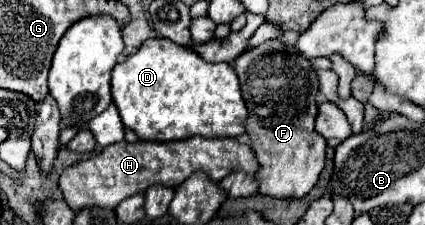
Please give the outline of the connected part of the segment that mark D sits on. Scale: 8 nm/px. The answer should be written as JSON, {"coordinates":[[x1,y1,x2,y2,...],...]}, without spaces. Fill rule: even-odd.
{"coordinates":[[166,38,144,42,136,54,116,64,112,70,112,98,124,126,132,128,140,140,168,142,190,136,238,138,244,134,248,118,238,76,230,64,210,64]]}

